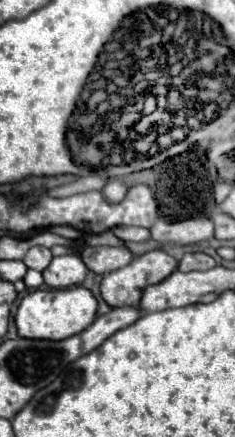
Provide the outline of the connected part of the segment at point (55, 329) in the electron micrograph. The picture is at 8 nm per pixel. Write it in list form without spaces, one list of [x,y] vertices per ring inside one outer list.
[[[76,285],[68,289],[38,289],[28,293],[16,313],[16,327],[18,335],[26,339],[50,339],[50,341],[60,341],[66,337],[72,337],[80,331],[84,331],[94,319],[98,311],[98,301],[92,295],[90,289]]]

